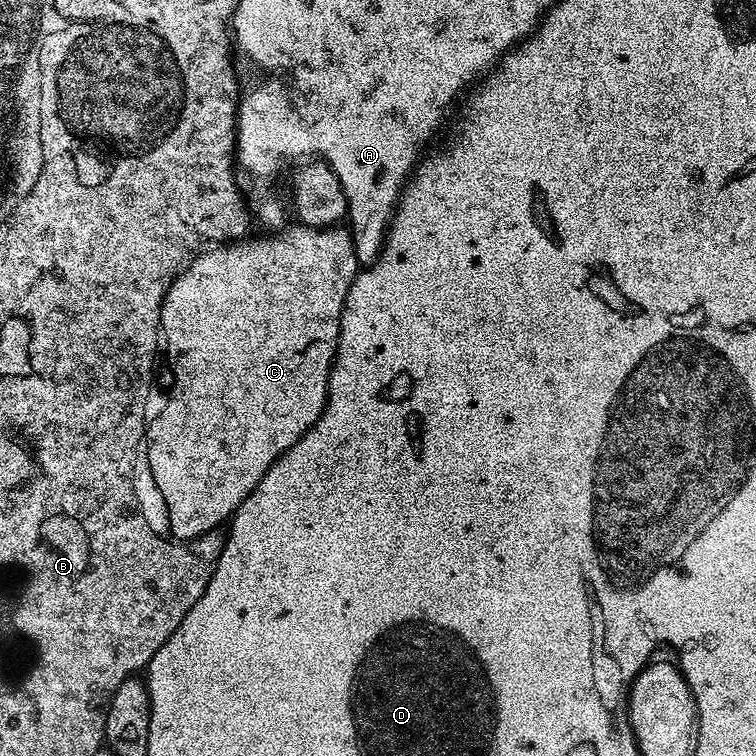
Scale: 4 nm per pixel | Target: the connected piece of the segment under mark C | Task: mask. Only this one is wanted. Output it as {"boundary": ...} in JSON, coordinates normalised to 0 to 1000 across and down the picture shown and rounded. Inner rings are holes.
{"boundary":[[[386,294],[358,310],[349,311],[354,312],[344,312],[340,317],[328,315],[302,320],[298,321],[298,328],[266,332],[222,380],[225,394],[217,398],[212,411],[214,450],[218,458],[222,458],[222,476],[228,480],[228,497],[233,504],[228,508],[228,520],[224,521],[217,541],[210,550],[202,556],[200,552],[194,560],[193,598],[201,632],[222,675],[225,698],[233,708],[229,710],[241,717],[259,713],[272,704],[287,702],[295,688],[296,692],[306,689],[315,669],[320,669],[320,664],[325,664],[325,659],[337,648],[341,638],[347,638],[352,622],[357,622],[357,616],[374,598],[384,595],[389,585],[398,582],[413,567],[415,558],[421,558],[426,542],[434,534],[434,501],[444,472],[444,459],[450,451],[452,410],[458,389],[474,358],[467,308],[455,299],[409,302],[396,294]]]}

